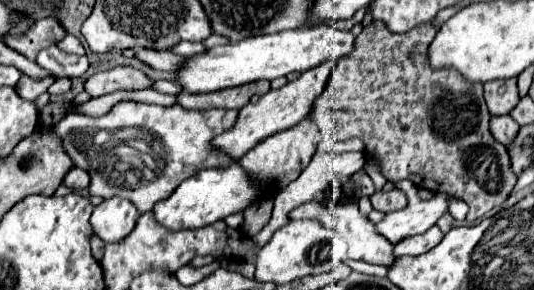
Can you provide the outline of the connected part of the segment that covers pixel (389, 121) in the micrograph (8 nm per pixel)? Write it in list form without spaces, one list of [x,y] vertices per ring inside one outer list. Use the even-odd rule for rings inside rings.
[[[373,19],[357,37],[353,53],[335,65],[323,95],[313,105],[311,117],[337,141],[359,137],[367,149],[377,153],[389,181],[411,179],[419,189],[463,199],[469,205],[465,221],[471,223],[507,201],[517,175],[511,169],[507,149],[489,131],[491,115],[483,99],[483,85],[467,83],[455,69],[431,69],[427,63],[427,49],[437,31],[439,27],[427,21],[409,33],[391,33],[383,21]],[[399,57],[403,57],[403,89],[399,89]]]

